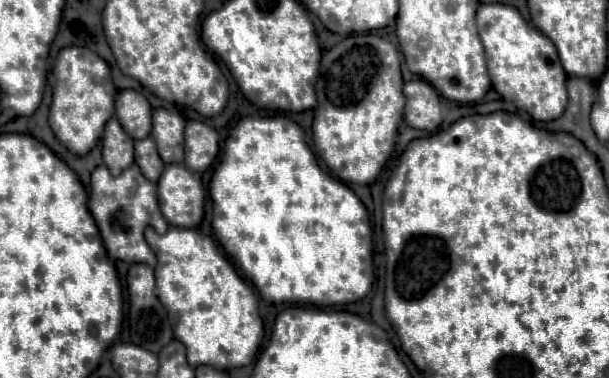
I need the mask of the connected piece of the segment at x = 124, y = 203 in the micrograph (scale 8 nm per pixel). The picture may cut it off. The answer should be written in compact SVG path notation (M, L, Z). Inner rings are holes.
M136 164L126 168L120 176L112 176L106 166L98 166L92 172L92 194L90 194L90 212L98 224L108 256L124 262L142 262L148 266L156 266L156 254L144 240L144 230L152 226L156 232L164 234L170 226L164 220L158 208L156 184L146 180Z

